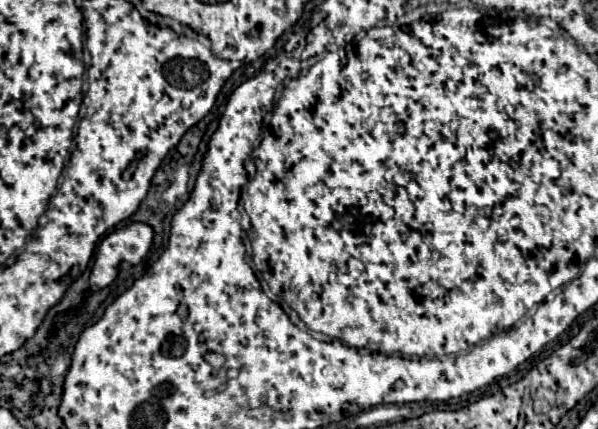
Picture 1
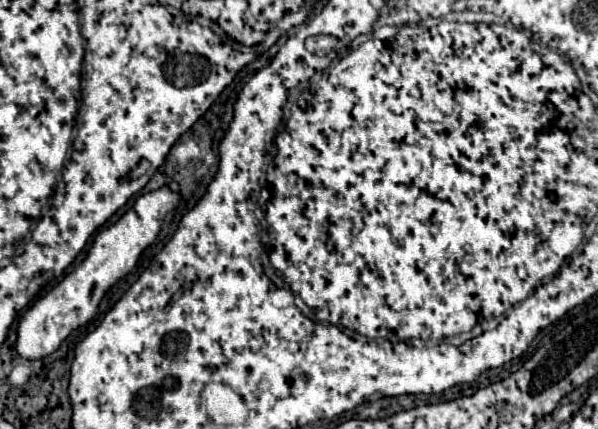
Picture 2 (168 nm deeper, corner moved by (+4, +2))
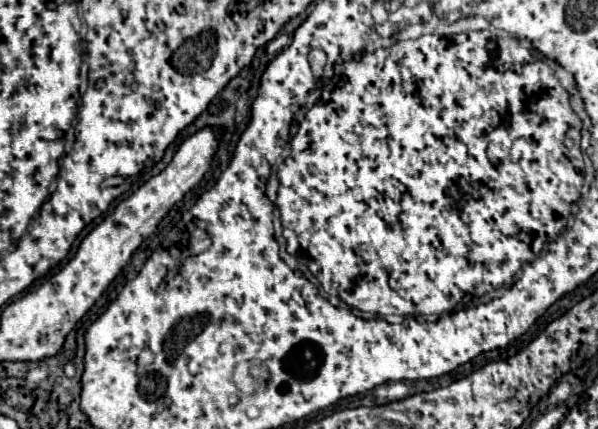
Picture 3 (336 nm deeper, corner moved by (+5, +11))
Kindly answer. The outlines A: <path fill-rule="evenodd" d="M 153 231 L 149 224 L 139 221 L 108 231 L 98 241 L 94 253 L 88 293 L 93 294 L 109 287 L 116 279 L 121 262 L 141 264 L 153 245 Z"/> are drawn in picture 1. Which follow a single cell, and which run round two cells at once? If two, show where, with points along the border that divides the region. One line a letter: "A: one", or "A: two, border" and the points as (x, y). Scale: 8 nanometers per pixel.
A: one

